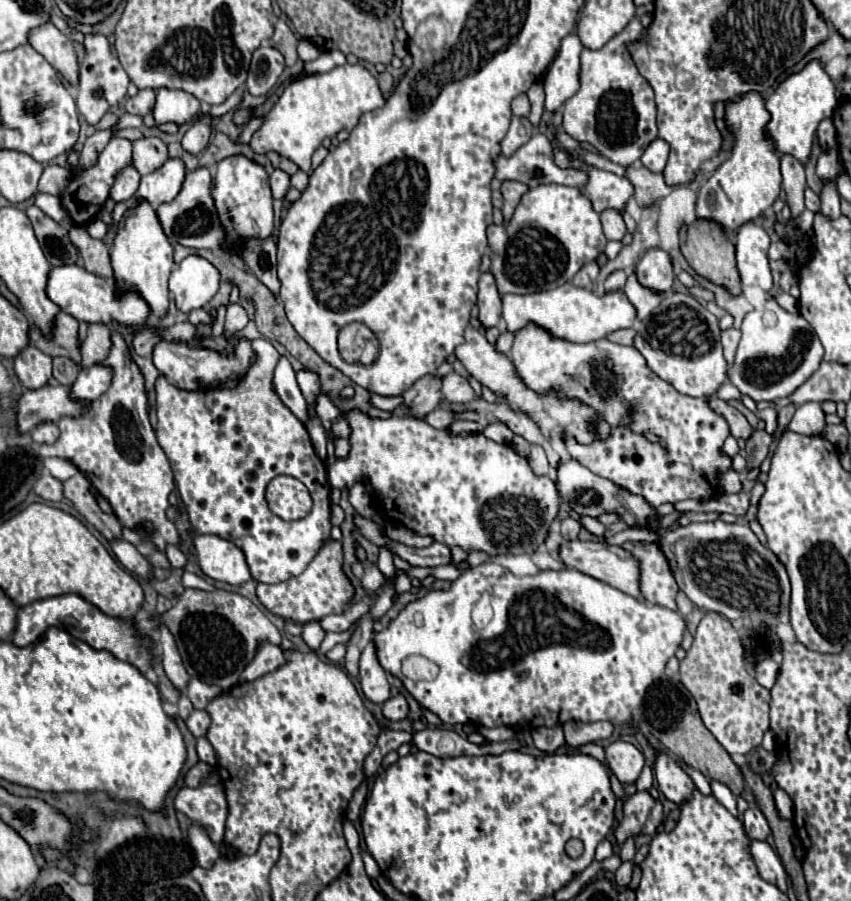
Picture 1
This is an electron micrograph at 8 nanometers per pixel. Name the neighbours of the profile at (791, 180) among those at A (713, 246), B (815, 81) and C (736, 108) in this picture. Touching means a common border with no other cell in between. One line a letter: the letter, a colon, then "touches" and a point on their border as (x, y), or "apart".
A: apart
B: touches (794, 157)
C: touches (780, 172)

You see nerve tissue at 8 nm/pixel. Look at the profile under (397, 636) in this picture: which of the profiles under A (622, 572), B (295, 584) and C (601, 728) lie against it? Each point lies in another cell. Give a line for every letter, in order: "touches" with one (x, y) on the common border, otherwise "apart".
A: touches (605, 583)
B: apart
C: touches (589, 722)

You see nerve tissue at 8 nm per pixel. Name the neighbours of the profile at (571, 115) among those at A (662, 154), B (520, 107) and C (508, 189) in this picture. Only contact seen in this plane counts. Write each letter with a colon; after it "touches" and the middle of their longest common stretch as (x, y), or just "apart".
A: touches (646, 147)
B: apart
C: apart

